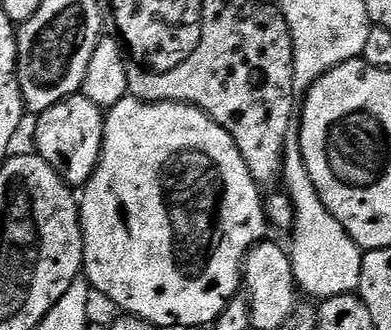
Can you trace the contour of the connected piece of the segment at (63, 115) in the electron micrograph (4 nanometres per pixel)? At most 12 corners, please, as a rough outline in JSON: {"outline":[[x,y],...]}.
{"outline":[[80,94],[36,117],[36,155],[70,186],[101,157],[105,112]]}

